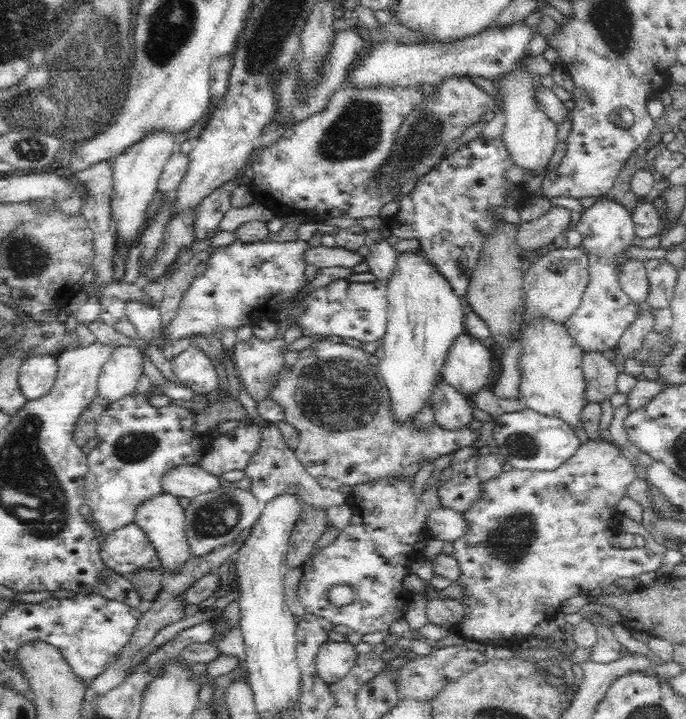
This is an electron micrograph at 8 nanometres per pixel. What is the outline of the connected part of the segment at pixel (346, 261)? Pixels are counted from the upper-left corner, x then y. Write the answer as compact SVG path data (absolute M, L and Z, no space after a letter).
M324 245L306 247L303 252L304 264L312 264L318 269L330 266L353 267L364 258L358 253L343 248L326 247Z

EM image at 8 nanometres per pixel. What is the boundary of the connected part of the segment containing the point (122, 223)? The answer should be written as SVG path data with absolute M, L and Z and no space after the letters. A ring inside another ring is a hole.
M158 129L158 132L146 132L136 144L130 144L124 148L116 160L114 167L114 194L112 194L111 206L111 227L117 240L127 240L134 244L140 232L140 226L144 224L146 208L152 196L157 191L157 184L164 165L175 154L175 134Z

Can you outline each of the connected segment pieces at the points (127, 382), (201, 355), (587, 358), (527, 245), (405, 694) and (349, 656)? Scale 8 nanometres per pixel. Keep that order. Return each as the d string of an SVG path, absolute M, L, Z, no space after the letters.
M118 345L112 357L102 366L97 378L97 395L109 404L134 393L136 382L143 376L144 360L138 347Z
M190 345L176 357L172 358L172 370L176 378L197 394L209 394L218 388L218 374L215 362L212 362L207 352Z
M585 353L582 371L586 381L584 394L587 402L604 404L619 393L616 379L621 372L614 363L605 359L603 353Z
M553 206L536 220L522 223L516 234L516 243L522 249L536 250L558 241L559 234L571 224L571 211L560 206Z
M456 645L432 649L431 653L426 655L415 655L406 666L402 666L396 672L399 698L401 700L402 698L416 698L417 700L432 701L446 684L455 681L466 672L476 670L482 664L486 664L489 660L484 653Z
M324 642L316 655L317 675L328 685L342 680L357 659L354 646L345 642Z

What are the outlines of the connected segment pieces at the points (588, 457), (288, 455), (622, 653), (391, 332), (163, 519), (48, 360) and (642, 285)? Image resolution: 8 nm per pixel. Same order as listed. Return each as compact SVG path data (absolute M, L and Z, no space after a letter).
M590 439L588 442L581 444L578 450L567 458L556 470L520 470L502 472L500 476L483 482L480 498L474 500L474 506L470 506L464 513L468 521L468 534L458 538L455 544L455 560L459 563L462 579L458 581L466 587L467 595L461 600L467 607L464 619L456 626L458 631L466 639L476 640L485 643L504 645L505 643L513 645L515 641L524 640L526 636L532 634L534 626L543 620L550 620L561 608L561 603L566 599L572 598L582 592L592 591L598 587L608 587L620 579L636 579L642 574L657 571L663 562L663 555L658 555L650 550L649 546L612 546L612 535L616 534L620 526L621 514L616 510L616 504L626 494L628 485L636 478L636 471L626 456L611 442L599 439Z
M273 425L268 427L260 427L262 431L262 446L256 452L256 455L250 464L243 470L243 483L248 492L253 494L261 505L276 494L290 491L290 493L300 493L305 504L313 506L318 510L328 510L331 506L338 506L345 502L347 494L342 494L336 489L325 488L318 483L318 479L314 478L298 460L295 451L286 446L280 431Z
M598 614L592 616L591 620L594 621L595 627L597 628L598 641L590 649L589 657L587 658L588 661L608 664L633 654L618 642L615 634L605 625L601 625Z
M413 250L398 254L394 274L388 278L386 286L388 320L382 338L386 354L375 363L390 395L392 420L404 426L426 406L431 406L432 390L443 378L442 368L450 346L460 334L465 333L467 306L453 293L449 282Z
M164 493L148 498L140 504L134 522L146 533L158 555L162 565L161 571L166 574L176 575L193 558L191 544L186 537L186 523L184 523L184 508L178 503L178 497Z
M56 356L26 359L19 370L20 389L28 400L40 398L52 390L58 370Z
M631 258L630 262L620 266L618 277L620 277L620 287L634 302L646 303L650 294L650 281L644 261Z

